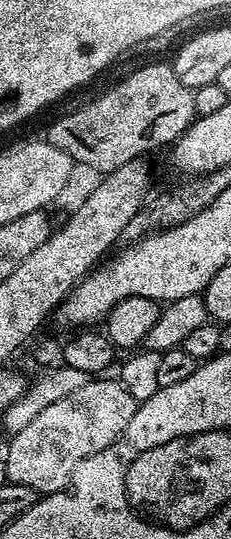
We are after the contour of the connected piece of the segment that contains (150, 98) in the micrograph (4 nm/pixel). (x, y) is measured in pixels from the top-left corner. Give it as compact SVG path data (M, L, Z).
M160 60L132 71L123 82L116 83L99 98L56 119L54 127L44 134L45 141L68 152L79 167L98 170L99 175L111 174L123 164L149 155L149 150L169 147L196 117L194 91L180 84L173 65L156 61Z

